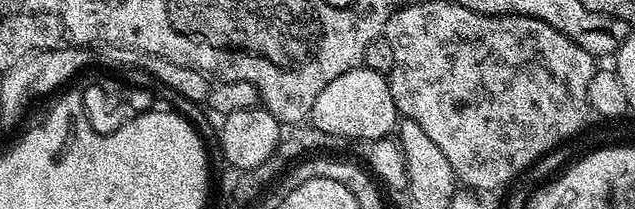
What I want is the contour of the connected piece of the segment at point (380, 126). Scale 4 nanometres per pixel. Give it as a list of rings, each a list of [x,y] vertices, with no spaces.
[[[363,65],[355,67],[350,73],[342,73],[342,77],[334,77],[334,81],[318,93],[318,101],[314,101],[312,106],[310,123],[322,129],[322,133],[347,139],[383,139],[391,136],[398,127],[398,112],[394,97],[390,97],[387,78]]]

